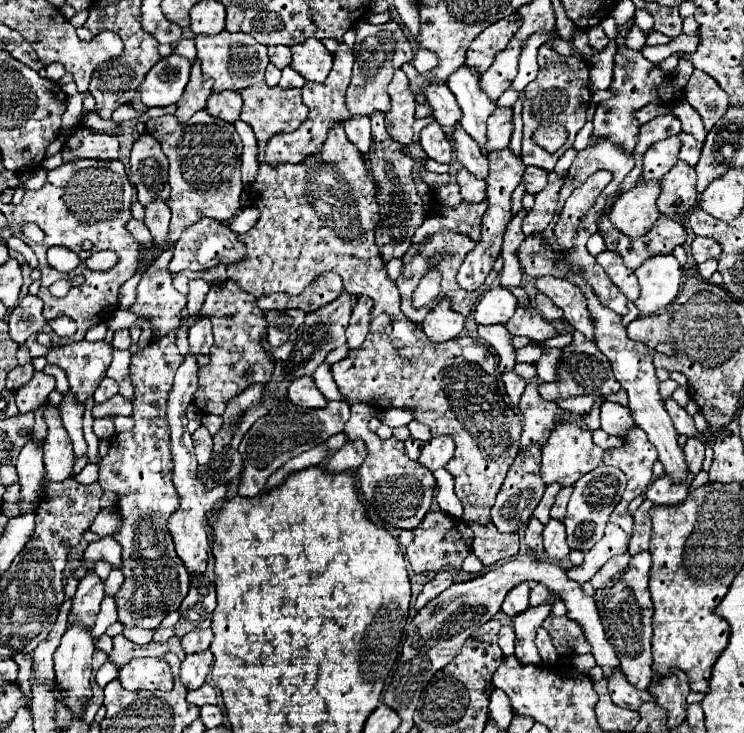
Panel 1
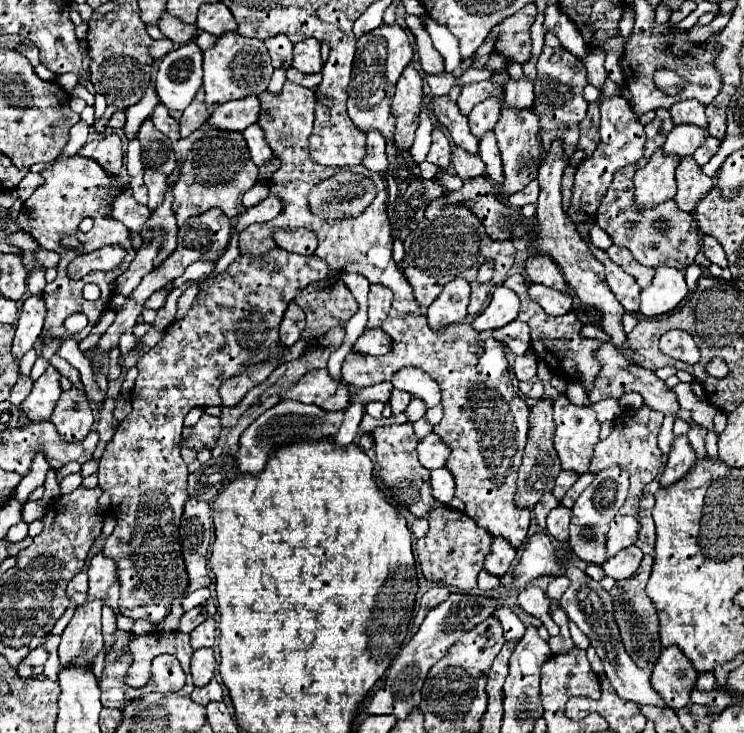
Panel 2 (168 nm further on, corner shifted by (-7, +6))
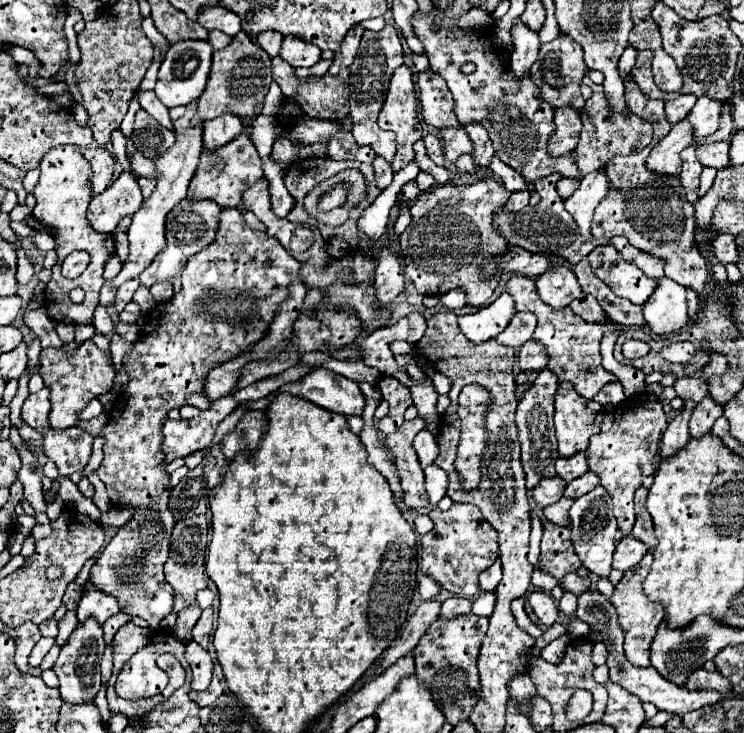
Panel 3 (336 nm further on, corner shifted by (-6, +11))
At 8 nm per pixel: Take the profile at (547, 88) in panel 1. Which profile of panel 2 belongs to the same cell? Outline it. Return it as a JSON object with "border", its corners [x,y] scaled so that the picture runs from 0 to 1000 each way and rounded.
{"border":[[[730,63],[730,71],[722,82],[722,106],[719,106],[719,142],[716,150],[727,158],[727,188],[730,188],[730,213],[738,205],[738,196],[757,183],[759,210],[767,213],[767,199],[776,199],[778,191],[778,166],[786,161],[789,139],[784,136],[784,120],[789,115],[789,95],[778,79],[773,79],[759,65]]]}

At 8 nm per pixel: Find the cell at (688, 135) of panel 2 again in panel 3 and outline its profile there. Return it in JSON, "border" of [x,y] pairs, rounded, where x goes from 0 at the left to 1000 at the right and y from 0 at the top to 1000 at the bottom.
{"border":[[[941,132],[935,138],[933,149],[922,160],[933,176],[933,192],[944,192],[946,187],[954,187],[965,176],[968,146],[970,138],[960,138],[954,132]]]}

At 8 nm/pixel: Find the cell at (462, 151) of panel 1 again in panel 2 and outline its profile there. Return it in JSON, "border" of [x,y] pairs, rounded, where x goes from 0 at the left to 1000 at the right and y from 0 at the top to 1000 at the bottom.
{"border":[[[590,131],[590,134],[579,134],[579,147],[590,169],[603,180],[603,188],[612,199],[622,199],[633,210],[644,207],[644,194],[630,180],[628,158],[617,153],[614,139],[603,136],[603,131]]]}

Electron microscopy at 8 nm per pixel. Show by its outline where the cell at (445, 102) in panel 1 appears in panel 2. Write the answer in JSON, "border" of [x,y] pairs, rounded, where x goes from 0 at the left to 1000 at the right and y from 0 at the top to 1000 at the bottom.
{"border":[[[544,19],[544,35],[558,49],[558,63],[560,63],[566,93],[574,101],[593,101],[595,98],[595,79],[590,79],[590,71],[582,65],[579,52],[577,52],[577,46],[574,46],[566,25],[563,22],[552,22],[552,19]]]}

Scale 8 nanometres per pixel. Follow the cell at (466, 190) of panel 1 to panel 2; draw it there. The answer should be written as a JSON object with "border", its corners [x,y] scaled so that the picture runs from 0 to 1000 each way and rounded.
{"border":[[[609,199],[606,218],[609,218],[612,237],[614,237],[620,246],[636,246],[636,243],[652,237],[649,218],[647,218],[641,210],[628,210],[628,205],[622,205],[622,202],[617,202],[617,199]]]}

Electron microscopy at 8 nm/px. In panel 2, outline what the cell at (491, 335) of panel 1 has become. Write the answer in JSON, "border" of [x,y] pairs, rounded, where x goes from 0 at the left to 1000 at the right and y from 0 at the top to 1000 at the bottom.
{"border":[[[690,437],[687,442],[671,447],[671,450],[663,450],[665,456],[665,464],[676,467],[690,483],[700,486],[708,480],[711,469],[714,469],[714,461],[711,461],[711,445],[700,437]]]}

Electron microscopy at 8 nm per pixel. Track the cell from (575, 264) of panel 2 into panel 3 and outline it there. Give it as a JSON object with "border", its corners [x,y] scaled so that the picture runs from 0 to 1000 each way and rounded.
{"border":[[[755,146],[747,149],[745,168],[747,168],[747,179],[737,192],[737,211],[755,214],[763,211],[777,198],[777,181],[782,176],[782,165],[777,151],[766,146]]]}

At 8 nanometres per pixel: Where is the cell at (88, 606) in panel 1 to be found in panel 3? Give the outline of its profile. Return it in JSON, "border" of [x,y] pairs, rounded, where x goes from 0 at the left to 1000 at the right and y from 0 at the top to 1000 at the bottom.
{"border":[[[118,842],[116,847],[108,847],[102,858],[94,864],[89,880],[83,883],[70,915],[75,918],[81,935],[81,948],[86,956],[94,959],[110,959],[110,956],[124,956],[134,940],[134,899],[140,891],[140,866],[137,855],[126,842]]]}

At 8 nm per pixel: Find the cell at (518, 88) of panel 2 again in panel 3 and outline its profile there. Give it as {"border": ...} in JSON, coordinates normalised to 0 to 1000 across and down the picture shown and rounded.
{"border":[[[696,26],[688,37],[691,67],[685,72],[685,97],[694,108],[704,108],[712,100],[712,91],[723,80],[726,53],[723,45],[707,40],[707,34]]]}

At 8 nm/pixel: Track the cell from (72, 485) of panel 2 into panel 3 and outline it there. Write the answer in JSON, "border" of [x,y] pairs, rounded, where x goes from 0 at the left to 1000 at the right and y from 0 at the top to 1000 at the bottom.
{"border":[[[77,675],[70,686],[63,688],[62,700],[69,711],[75,709],[81,704],[81,700],[83,698],[86,690],[87,685],[81,675]]]}

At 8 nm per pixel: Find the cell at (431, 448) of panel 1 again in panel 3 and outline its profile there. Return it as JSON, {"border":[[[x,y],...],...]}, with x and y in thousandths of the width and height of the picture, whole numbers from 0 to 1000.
{"border":[[[567,585],[559,599],[556,599],[556,615],[565,626],[565,634],[567,637],[575,637],[586,629],[591,613],[589,613],[589,604],[586,604],[586,596],[581,593],[578,585]]]}

